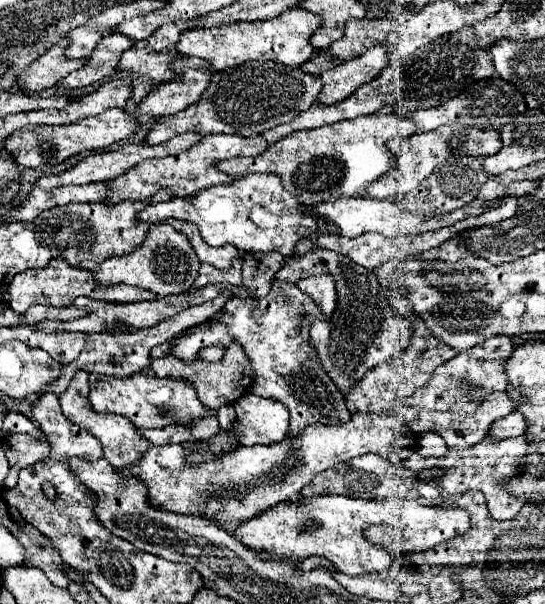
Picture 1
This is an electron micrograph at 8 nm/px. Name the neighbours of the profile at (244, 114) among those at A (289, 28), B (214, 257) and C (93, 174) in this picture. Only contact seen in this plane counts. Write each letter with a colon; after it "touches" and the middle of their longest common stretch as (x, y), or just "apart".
A: touches (258, 60)
B: apart
C: touches (173, 137)

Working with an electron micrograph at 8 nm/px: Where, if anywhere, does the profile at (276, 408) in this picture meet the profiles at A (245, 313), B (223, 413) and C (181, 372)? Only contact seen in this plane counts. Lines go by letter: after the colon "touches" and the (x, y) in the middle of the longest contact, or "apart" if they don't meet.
A: touches (275, 400)
B: touches (235, 415)
C: touches (240, 396)

